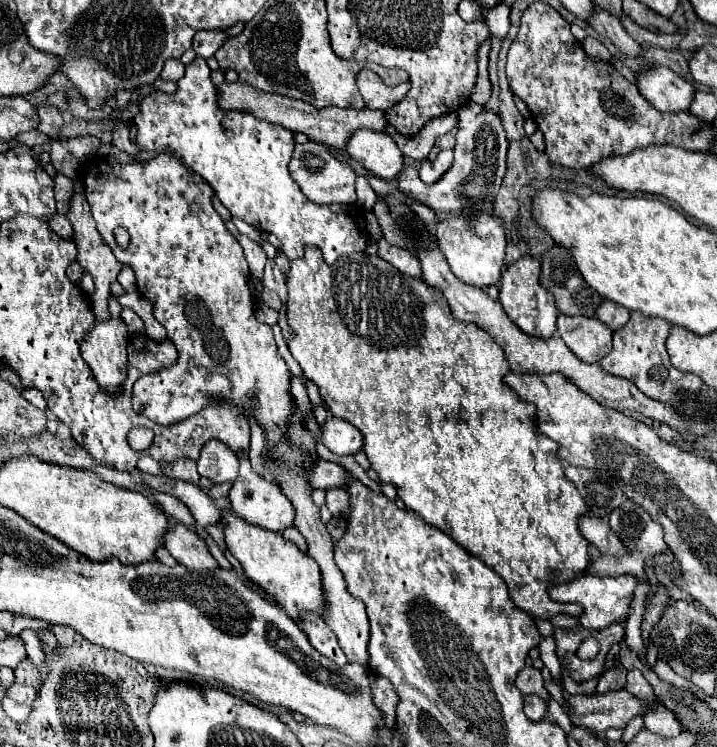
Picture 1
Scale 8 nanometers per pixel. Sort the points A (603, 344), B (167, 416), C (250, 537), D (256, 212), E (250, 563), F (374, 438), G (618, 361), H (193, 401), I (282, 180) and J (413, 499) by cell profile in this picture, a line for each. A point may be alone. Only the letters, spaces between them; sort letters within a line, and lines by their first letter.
A
B H
C E
D I
F J
G

